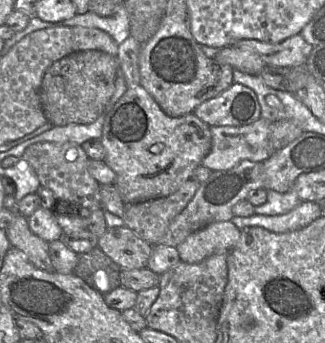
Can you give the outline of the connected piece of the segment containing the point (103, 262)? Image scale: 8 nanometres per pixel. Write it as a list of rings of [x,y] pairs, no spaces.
[[[98,246],[87,253],[77,255],[77,264],[73,273],[89,287],[104,296],[121,286],[122,268],[103,253]]]

